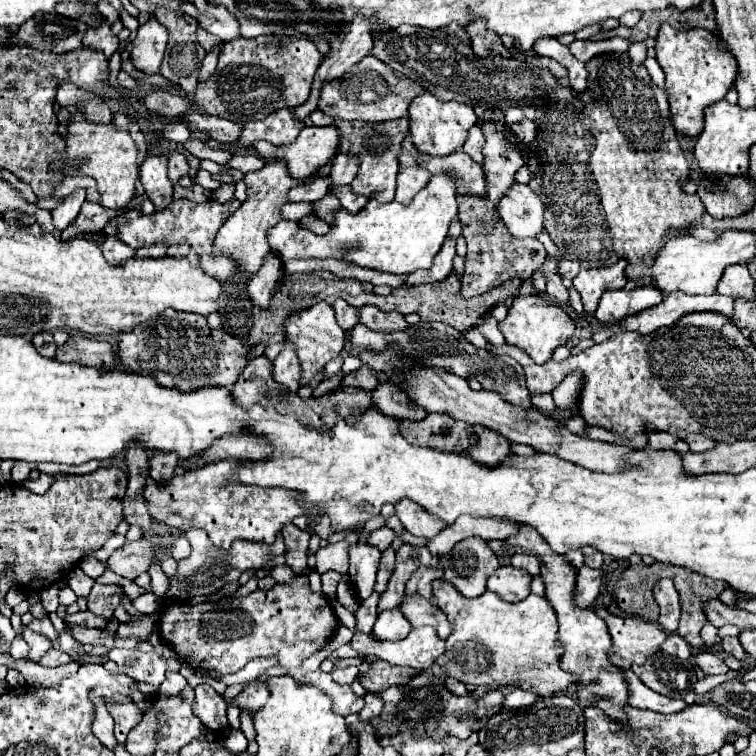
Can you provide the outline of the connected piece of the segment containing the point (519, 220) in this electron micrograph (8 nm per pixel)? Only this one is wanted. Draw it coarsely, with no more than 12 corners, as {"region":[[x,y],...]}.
{"region":[[514,184],[500,218],[516,238],[544,232],[540,194]]}

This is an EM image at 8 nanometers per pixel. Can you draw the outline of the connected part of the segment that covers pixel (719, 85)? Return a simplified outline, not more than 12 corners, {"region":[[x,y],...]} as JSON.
{"region":[[662,24],[656,60],[676,132],[698,136],[704,108],[738,64],[716,34]]}

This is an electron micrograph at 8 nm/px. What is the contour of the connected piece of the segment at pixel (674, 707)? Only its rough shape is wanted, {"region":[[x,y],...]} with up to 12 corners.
{"region":[[626,670],[630,706],[674,714],[688,708],[686,700],[666,696],[644,686]]}

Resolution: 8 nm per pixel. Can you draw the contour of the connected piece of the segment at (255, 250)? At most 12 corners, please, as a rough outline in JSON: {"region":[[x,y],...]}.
{"region":[[284,164],[246,174],[248,198],[222,224],[214,248],[240,272],[270,252],[266,228],[296,182]]}

